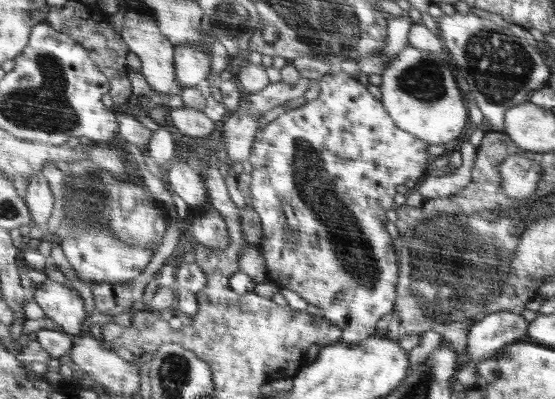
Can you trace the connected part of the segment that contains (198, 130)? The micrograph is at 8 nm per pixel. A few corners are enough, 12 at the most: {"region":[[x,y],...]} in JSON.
{"region":[[190,107],[171,109],[173,129],[191,137],[213,136],[219,123]]}

